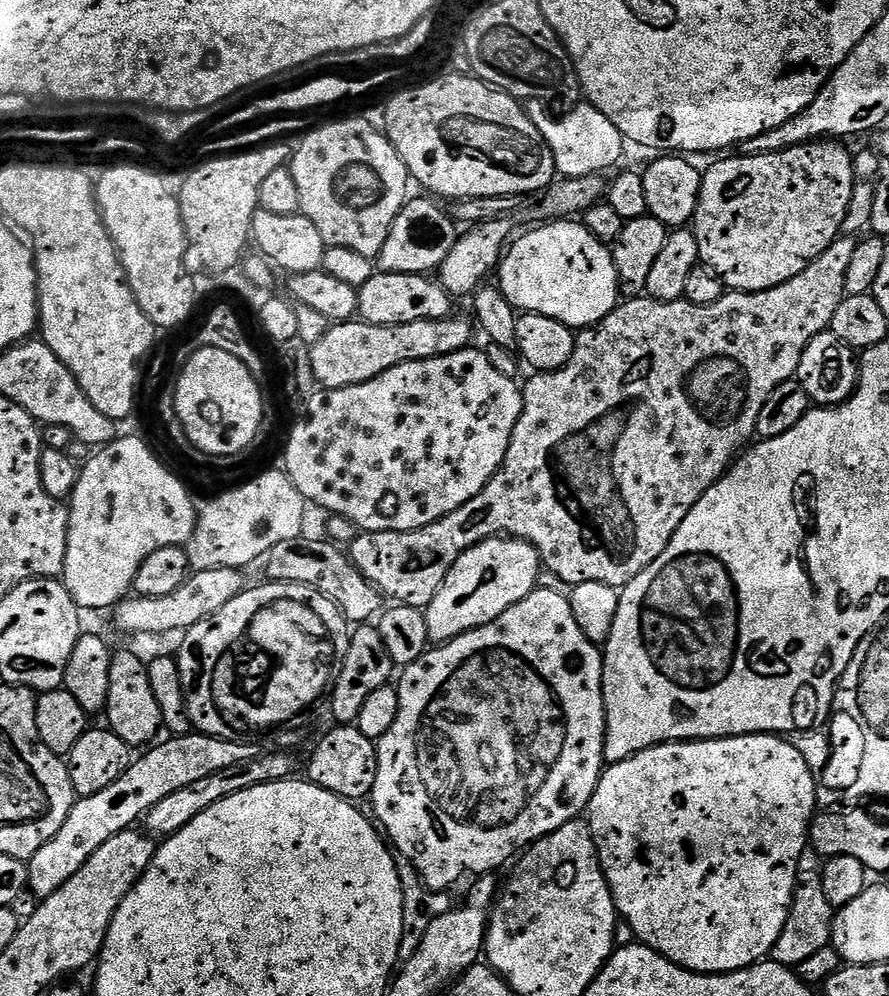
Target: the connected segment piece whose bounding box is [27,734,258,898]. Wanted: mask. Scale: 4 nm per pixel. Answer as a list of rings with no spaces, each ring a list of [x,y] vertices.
[[[203,734],[172,736],[167,739],[153,743],[141,760],[133,759],[118,782],[106,786],[106,790],[98,790],[98,794],[77,799],[66,822],[62,822],[62,830],[58,830],[58,834],[54,834],[54,838],[50,838],[50,842],[46,842],[46,846],[42,846],[42,850],[38,850],[38,854],[27,861],[29,893],[33,892],[36,898],[43,898],[54,894],[54,890],[62,890],[62,886],[66,886],[66,882],[70,882],[70,878],[74,878],[74,874],[86,866],[90,854],[94,854],[98,846],[114,838],[114,834],[143,821],[149,810],[162,802],[162,798],[210,774],[218,774],[218,770],[226,770],[226,766],[250,762],[250,758],[258,754],[258,748],[252,745],[255,743],[243,739],[223,740]]]

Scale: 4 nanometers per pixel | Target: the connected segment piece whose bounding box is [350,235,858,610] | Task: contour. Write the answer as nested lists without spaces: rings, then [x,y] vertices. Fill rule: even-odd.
[[[841,235],[836,239],[829,248],[825,250],[818,258],[814,258],[814,262],[810,262],[810,266],[806,266],[806,270],[802,270],[802,274],[798,274],[794,278],[790,278],[790,282],[782,282],[778,286],[774,286],[770,290],[762,290],[761,292],[738,292],[735,290],[725,291],[724,295],[718,298],[718,302],[707,304],[706,306],[698,306],[691,304],[688,300],[654,300],[651,298],[628,298],[623,302],[617,303],[616,309],[610,313],[605,320],[601,320],[595,327],[583,329],[577,335],[576,345],[572,351],[572,357],[563,368],[557,372],[536,372],[528,381],[523,381],[522,391],[524,394],[524,409],[518,418],[518,422],[514,426],[514,434],[510,438],[510,446],[506,450],[506,458],[502,462],[502,466],[490,478],[490,482],[482,489],[477,496],[470,498],[470,502],[463,504],[458,510],[454,510],[450,514],[446,514],[438,522],[434,522],[425,528],[418,530],[410,530],[409,532],[360,532],[356,539],[350,545],[350,555],[354,566],[358,566],[358,570],[365,576],[379,592],[383,592],[389,601],[395,602],[397,605],[406,608],[427,609],[428,604],[434,598],[434,594],[438,594],[438,590],[442,586],[442,582],[446,578],[446,574],[454,566],[454,562],[458,562],[458,558],[466,550],[470,550],[475,544],[480,544],[484,540],[490,540],[496,537],[511,538],[514,540],[527,540],[538,550],[543,567],[549,572],[553,572],[566,583],[573,586],[582,582],[602,582],[606,586],[620,590],[624,585],[629,584],[634,578],[638,578],[638,574],[642,574],[642,570],[646,570],[646,566],[650,566],[650,562],[654,562],[654,558],[658,558],[658,554],[662,554],[662,550],[666,550],[666,546],[670,546],[670,538],[674,538],[674,534],[678,530],[678,526],[682,526],[682,522],[686,522],[686,514],[690,514],[690,510],[694,510],[694,506],[702,498],[702,494],[706,494],[706,490],[710,490],[710,486],[715,484],[729,468],[732,467],[734,461],[745,451],[746,445],[756,436],[756,423],[758,422],[758,414],[762,410],[762,406],[766,406],[766,398],[770,398],[770,394],[774,394],[774,390],[778,390],[778,386],[782,386],[782,382],[793,379],[798,370],[798,366],[802,362],[802,354],[806,350],[806,346],[810,346],[810,342],[818,334],[829,331],[832,326],[834,313],[837,312],[838,306],[845,298],[846,286],[846,269],[849,268],[851,260],[854,258],[854,250],[858,243],[857,237]]]

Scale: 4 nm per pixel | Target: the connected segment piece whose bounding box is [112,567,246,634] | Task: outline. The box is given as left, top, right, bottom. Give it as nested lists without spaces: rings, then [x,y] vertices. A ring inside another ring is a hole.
[[[220,567],[189,575],[188,580],[165,598],[128,596],[116,605],[113,623],[128,634],[166,634],[185,631],[198,621],[213,616],[226,604],[238,596],[246,587],[245,573],[239,568]]]

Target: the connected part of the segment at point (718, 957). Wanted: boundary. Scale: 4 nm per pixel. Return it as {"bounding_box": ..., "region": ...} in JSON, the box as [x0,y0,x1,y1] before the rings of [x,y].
{"bounding_box":[586,734,818,972],"region":[[[780,734],[725,736],[723,740],[689,740],[659,744],[617,764],[608,764],[600,774],[592,801],[588,803],[586,819],[600,855],[604,877],[616,903],[619,919],[628,920],[633,934],[636,935],[633,937],[639,943],[662,954],[670,962],[689,968],[692,972],[737,972],[752,964],[761,963],[778,942],[782,926],[786,926],[792,895],[796,889],[796,863],[799,862],[804,848],[806,852],[810,844],[810,829],[818,808],[817,791],[816,780],[812,777],[810,766],[806,766],[806,758],[798,754],[791,739]]]}

